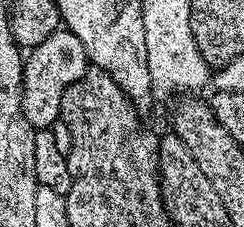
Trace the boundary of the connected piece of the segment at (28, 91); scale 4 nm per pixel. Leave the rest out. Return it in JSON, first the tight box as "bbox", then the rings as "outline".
{"bbox":[21,27,89,130],"outline":[[[65,27],[58,28],[43,43],[30,48],[23,64],[21,109],[35,130],[52,128],[53,123],[60,120],[60,105],[65,90],[79,81],[87,68],[89,62],[84,44]]]}

